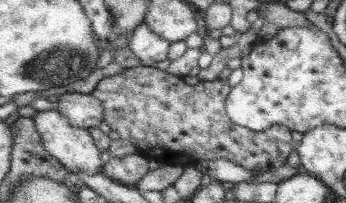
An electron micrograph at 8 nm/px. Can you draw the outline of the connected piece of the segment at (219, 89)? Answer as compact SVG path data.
M138 66L133 68L126 68L120 73L116 73L114 75L109 75L106 77L100 77L97 86L94 87L90 93L99 99L102 102L104 108L104 122L112 128L113 131L118 133L120 138L129 141L132 145L135 145L138 149L138 153L141 153L143 156L146 156L149 159L154 159L159 161L162 165L181 165L183 167L188 166L197 166L198 162L205 162L206 160L215 160L220 158L226 158L242 167L245 167L248 171L252 170L260 170L260 171L268 171L270 169L278 169L282 167L288 162L289 155L293 153L294 150L297 149L297 145L299 142L292 138L292 130L285 126L273 126L269 130L264 130L261 132L255 132L246 127L240 127L237 124L234 124L228 115L228 112L225 108L225 102L228 101L230 90L233 87L230 86L228 80L218 79L214 81L200 81L198 85L186 85L180 77L176 77L176 75L170 75L170 73L166 73L166 70L159 70L156 67L146 67L146 66Z

